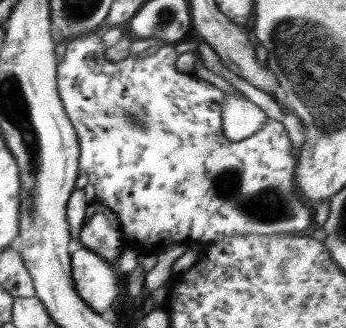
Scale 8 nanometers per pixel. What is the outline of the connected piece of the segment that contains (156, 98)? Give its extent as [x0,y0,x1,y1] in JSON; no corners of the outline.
[56,26,315,252]

